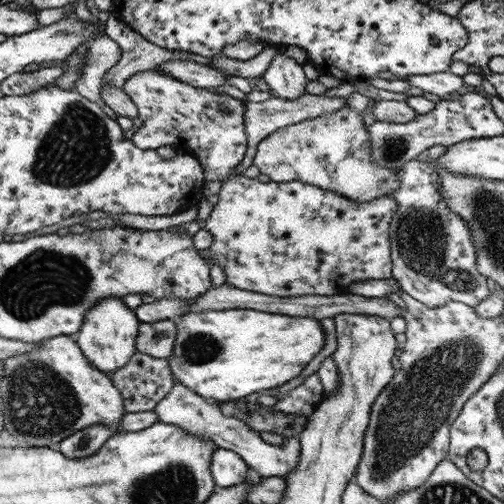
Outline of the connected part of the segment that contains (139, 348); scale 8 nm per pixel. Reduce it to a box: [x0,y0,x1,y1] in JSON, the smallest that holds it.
[135,320,174,360]

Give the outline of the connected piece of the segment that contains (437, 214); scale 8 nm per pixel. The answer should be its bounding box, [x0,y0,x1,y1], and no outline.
[388,158,490,308]

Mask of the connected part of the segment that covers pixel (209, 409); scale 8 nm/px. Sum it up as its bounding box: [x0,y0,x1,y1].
[152,379,301,478]

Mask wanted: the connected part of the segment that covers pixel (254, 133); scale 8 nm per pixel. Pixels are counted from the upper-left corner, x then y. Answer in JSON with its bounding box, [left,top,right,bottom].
[233,93,347,175]

